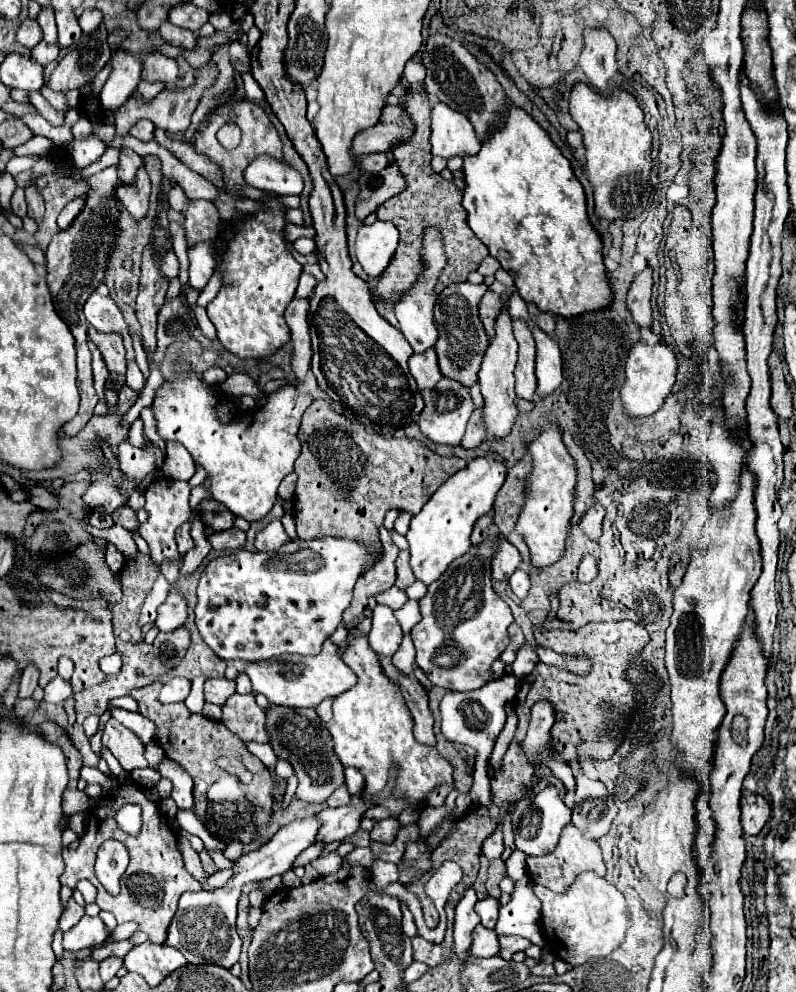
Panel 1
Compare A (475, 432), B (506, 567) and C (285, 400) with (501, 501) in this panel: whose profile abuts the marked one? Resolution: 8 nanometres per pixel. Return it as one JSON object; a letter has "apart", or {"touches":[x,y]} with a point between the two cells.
{"A":"apart","B":{"touches":[512,545]},"C":"apart"}

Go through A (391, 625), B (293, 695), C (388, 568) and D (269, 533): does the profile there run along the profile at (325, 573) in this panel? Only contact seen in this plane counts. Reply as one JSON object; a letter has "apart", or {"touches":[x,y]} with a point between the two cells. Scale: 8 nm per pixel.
{"A":"apart","B":{"touches":[290,654]},"C":{"touches":[351,599]},"D":{"touches":[271,549]}}

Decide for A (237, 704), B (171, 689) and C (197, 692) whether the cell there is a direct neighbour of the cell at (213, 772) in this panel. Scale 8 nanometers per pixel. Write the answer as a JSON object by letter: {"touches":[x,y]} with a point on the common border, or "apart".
{"A":{"touches":[231,731]},"B":{"touches":[167,703]},"C":{"touches":[189,709]}}

